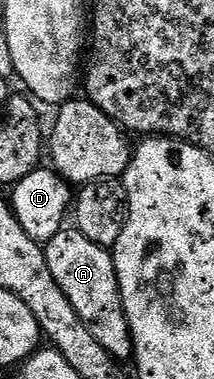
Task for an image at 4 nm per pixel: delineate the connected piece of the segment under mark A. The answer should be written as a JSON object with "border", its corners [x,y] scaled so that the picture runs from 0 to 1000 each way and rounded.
{"border":[[[299,599],[210,644],[210,683],[266,757],[304,768],[304,789],[341,799],[341,821],[360,821],[369,839],[407,855],[435,894],[453,894],[453,905],[472,905],[519,942],[607,945],[621,931],[612,865],[565,789],[523,660],[481,657],[421,631],[397,631],[369,604]]]}

